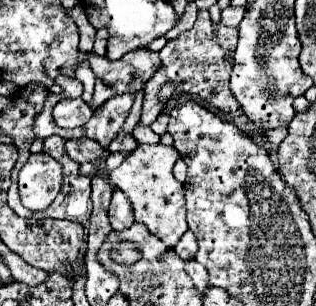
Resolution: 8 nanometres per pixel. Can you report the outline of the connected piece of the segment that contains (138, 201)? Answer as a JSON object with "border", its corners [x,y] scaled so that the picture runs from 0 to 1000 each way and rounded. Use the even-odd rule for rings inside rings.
{"border":[[[446,471],[421,497],[396,510],[377,549],[364,549],[339,582],[358,614],[377,614],[415,660],[427,725],[453,725],[484,771],[497,771],[522,804],[547,810],[573,771],[592,758],[585,725],[585,621],[579,601],[547,575],[547,536],[560,529],[566,503],[554,484],[491,471],[465,477]]]}

